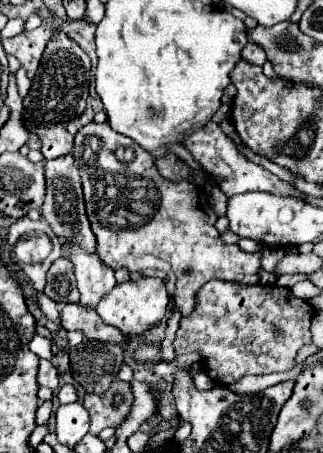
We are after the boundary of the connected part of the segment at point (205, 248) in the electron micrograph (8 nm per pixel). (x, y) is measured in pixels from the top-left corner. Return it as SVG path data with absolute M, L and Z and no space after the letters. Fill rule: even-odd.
M91 121L75 135L73 157L81 171L87 215L91 221L91 229L97 237L97 253L101 261L105 261L111 269L127 267L133 273L149 267L161 267L161 271L169 271L175 277L173 301L183 315L189 315L193 311L197 291L211 279L239 281L245 285L259 283L261 255L245 253L239 249L239 245L225 245L219 237L219 231L215 229L217 217L203 189L187 181L173 183L161 177L151 153L145 153L145 149L141 149L133 139L115 133L109 123L99 125Z

